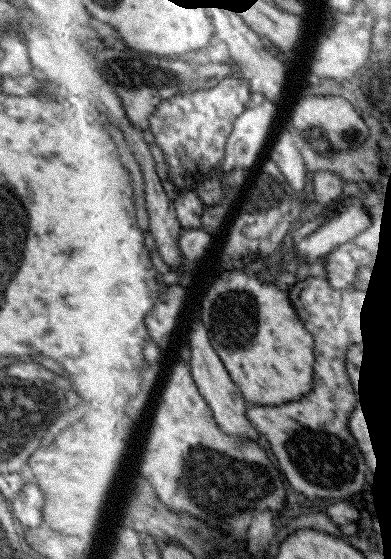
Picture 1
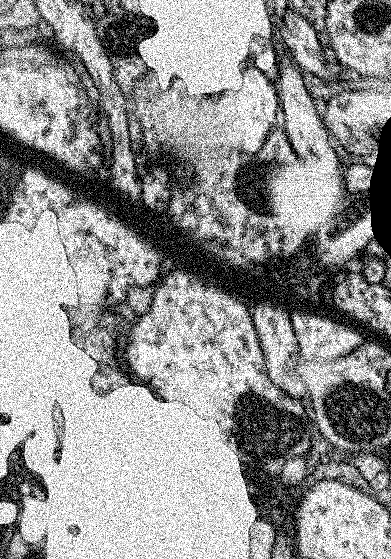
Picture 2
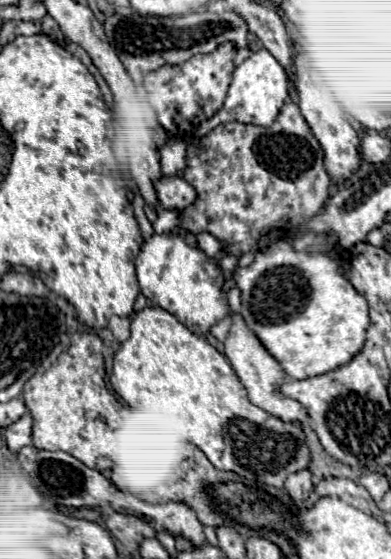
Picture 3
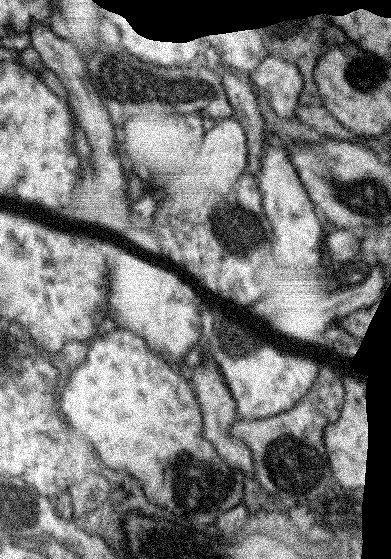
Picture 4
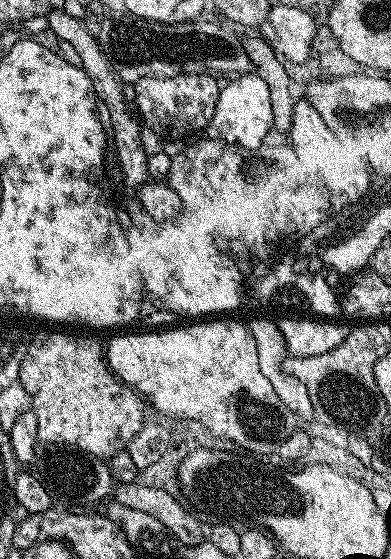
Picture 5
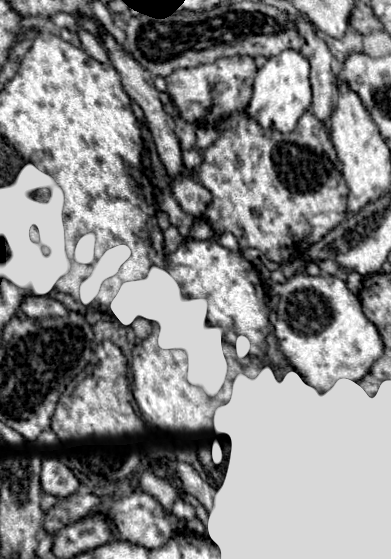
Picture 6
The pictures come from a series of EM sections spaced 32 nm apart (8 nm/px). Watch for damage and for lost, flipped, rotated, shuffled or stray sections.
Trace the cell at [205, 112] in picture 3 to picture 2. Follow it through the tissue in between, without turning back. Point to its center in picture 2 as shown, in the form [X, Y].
[177, 105]

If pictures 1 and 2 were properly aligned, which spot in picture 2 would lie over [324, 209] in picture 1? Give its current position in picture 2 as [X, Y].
[355, 203]

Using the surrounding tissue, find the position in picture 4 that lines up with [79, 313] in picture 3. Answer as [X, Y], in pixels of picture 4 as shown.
[33, 341]

